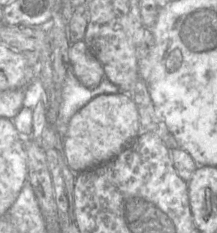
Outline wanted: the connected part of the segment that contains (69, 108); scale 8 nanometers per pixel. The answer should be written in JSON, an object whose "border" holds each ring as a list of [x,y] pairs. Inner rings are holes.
{"border":[[[69,62],[69,70],[62,87],[62,101],[58,116],[58,132],[63,140],[68,131],[69,121],[77,111],[100,94],[118,92],[121,92],[119,87],[107,78],[104,78],[95,88],[83,86],[74,75]]]}

